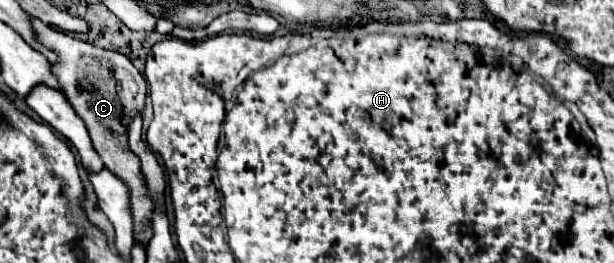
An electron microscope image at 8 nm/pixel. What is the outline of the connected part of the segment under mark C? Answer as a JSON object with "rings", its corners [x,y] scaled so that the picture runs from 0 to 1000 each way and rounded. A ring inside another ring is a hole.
{"rings":[[[50,68],[50,106],[57,114],[57,152],[70,167],[77,190],[93,205],[93,236],[80,243],[90,281],[99,350],[116,388],[122,433],[138,464],[148,540],[155,548],[158,586],[168,601],[171,631],[187,654],[194,677],[207,692],[213,715],[213,798],[220,837],[220,913],[239,928],[246,905],[246,753],[236,730],[233,677],[226,662],[226,601],[207,555],[207,502],[213,449],[230,433],[239,373],[239,312],[233,281],[217,251],[217,236],[187,190],[171,190],[155,167],[125,152],[109,137],[106,122],[93,122],[90,106],[64,84],[64,68]]]}

